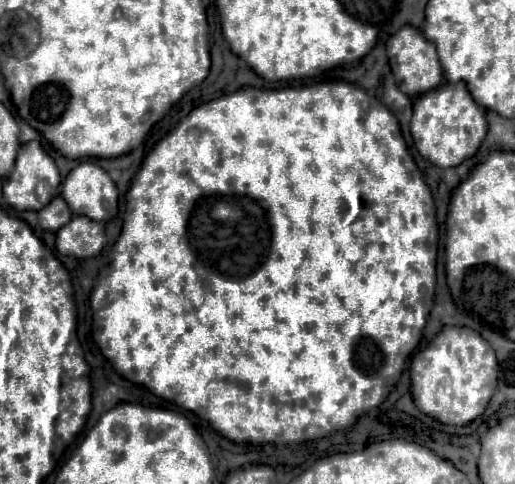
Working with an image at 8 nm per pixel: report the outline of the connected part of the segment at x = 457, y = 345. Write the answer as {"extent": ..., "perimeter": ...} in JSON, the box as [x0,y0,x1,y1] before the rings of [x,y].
{"extent":[409,326,497,426],"perimeter":[[[445,326],[425,350],[413,356],[409,372],[411,372],[411,395],[415,406],[423,414],[429,414],[431,418],[439,420],[441,424],[453,424],[453,426],[465,426],[473,422],[477,416],[481,416],[497,386],[495,352],[491,344],[481,338],[481,334],[477,334],[467,326]]]}

